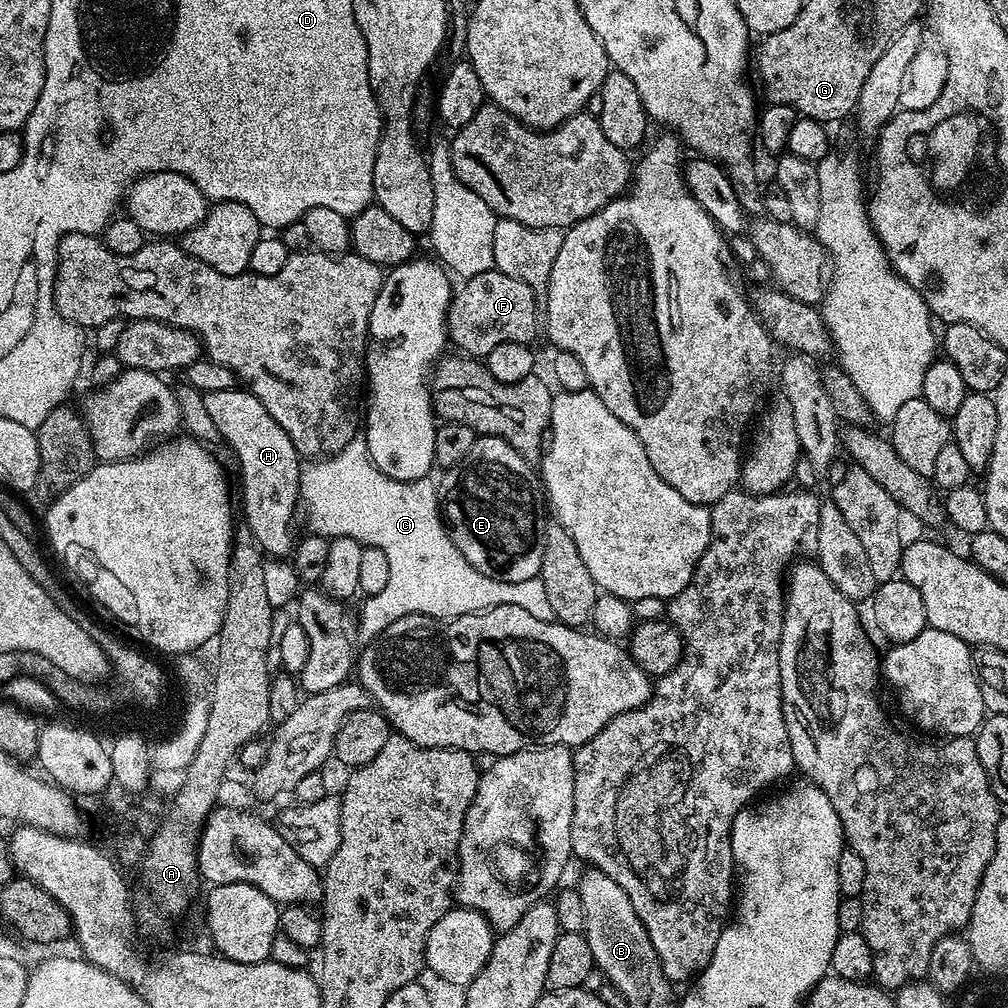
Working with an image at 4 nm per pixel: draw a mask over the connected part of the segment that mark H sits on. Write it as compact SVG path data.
M237 386L234 390L214 390L204 393L206 410L214 426L218 426L221 441L232 447L240 463L240 484L244 487L244 516L252 538L269 557L284 558L294 547L292 519L298 516L300 499L300 469L302 457L294 442L266 414L266 406L254 393Z

